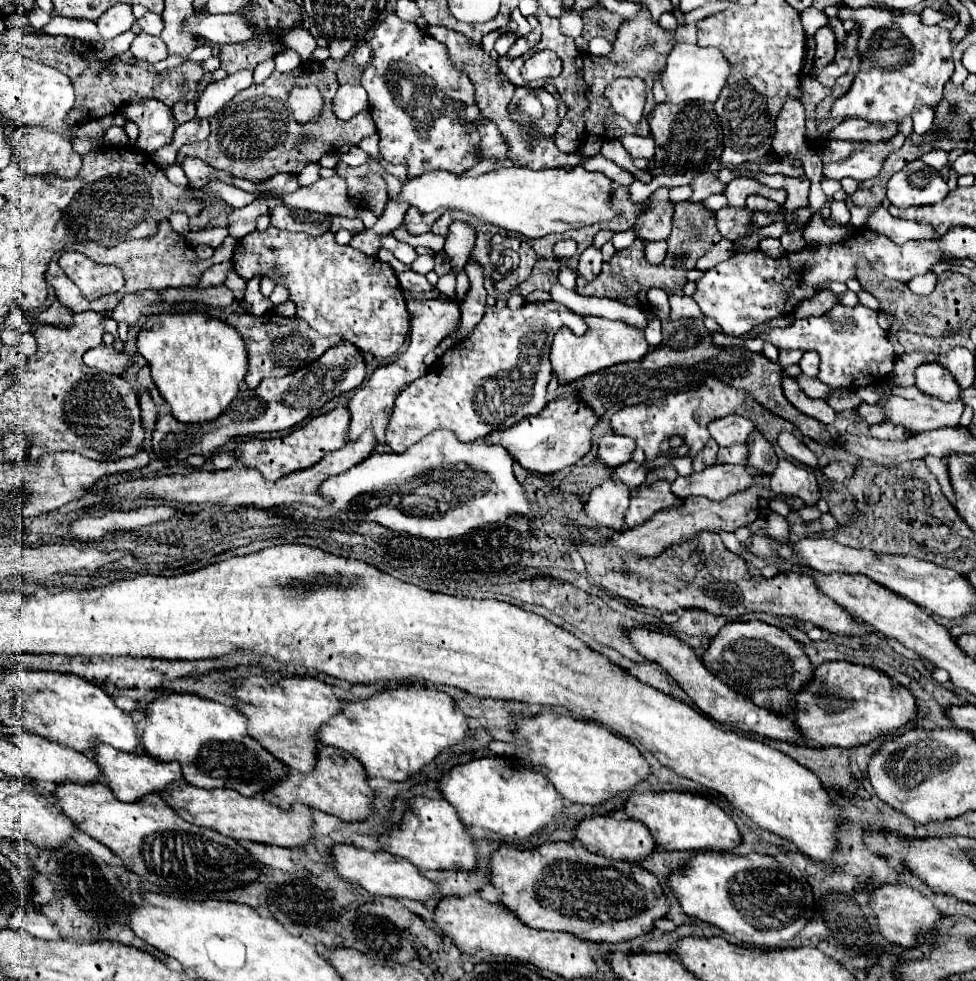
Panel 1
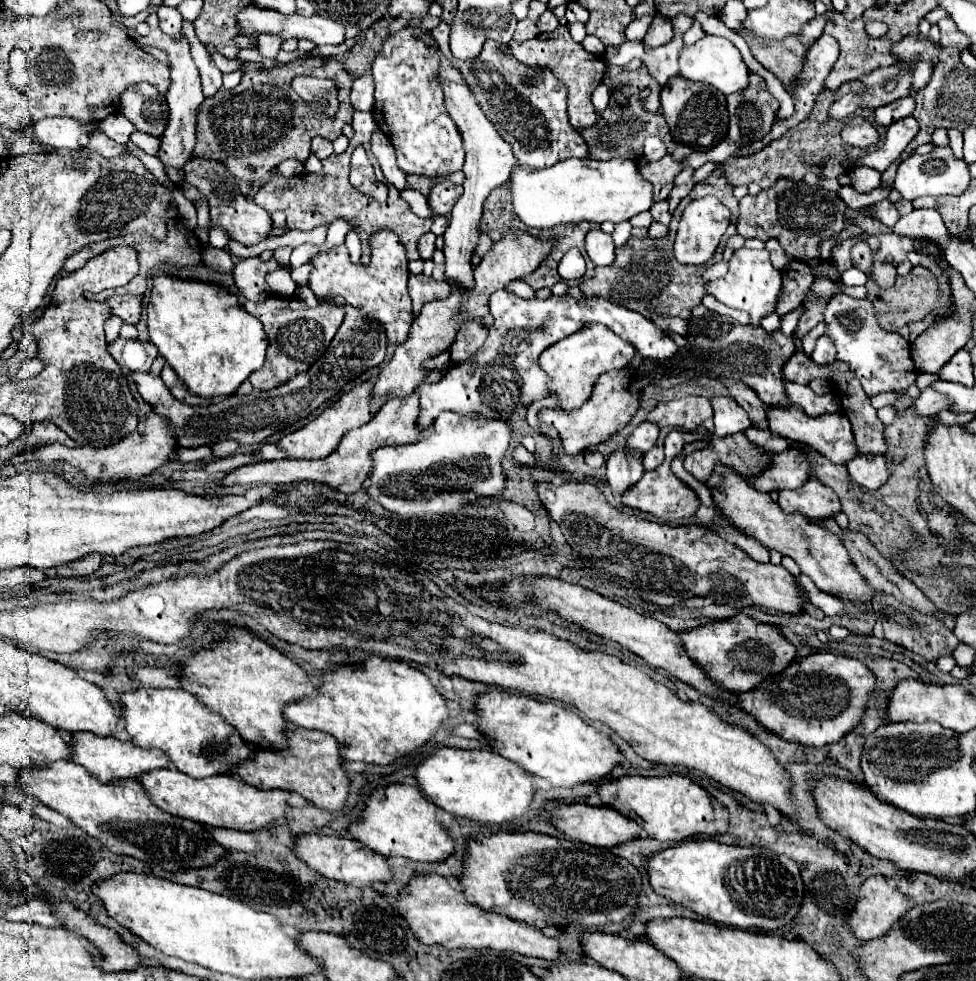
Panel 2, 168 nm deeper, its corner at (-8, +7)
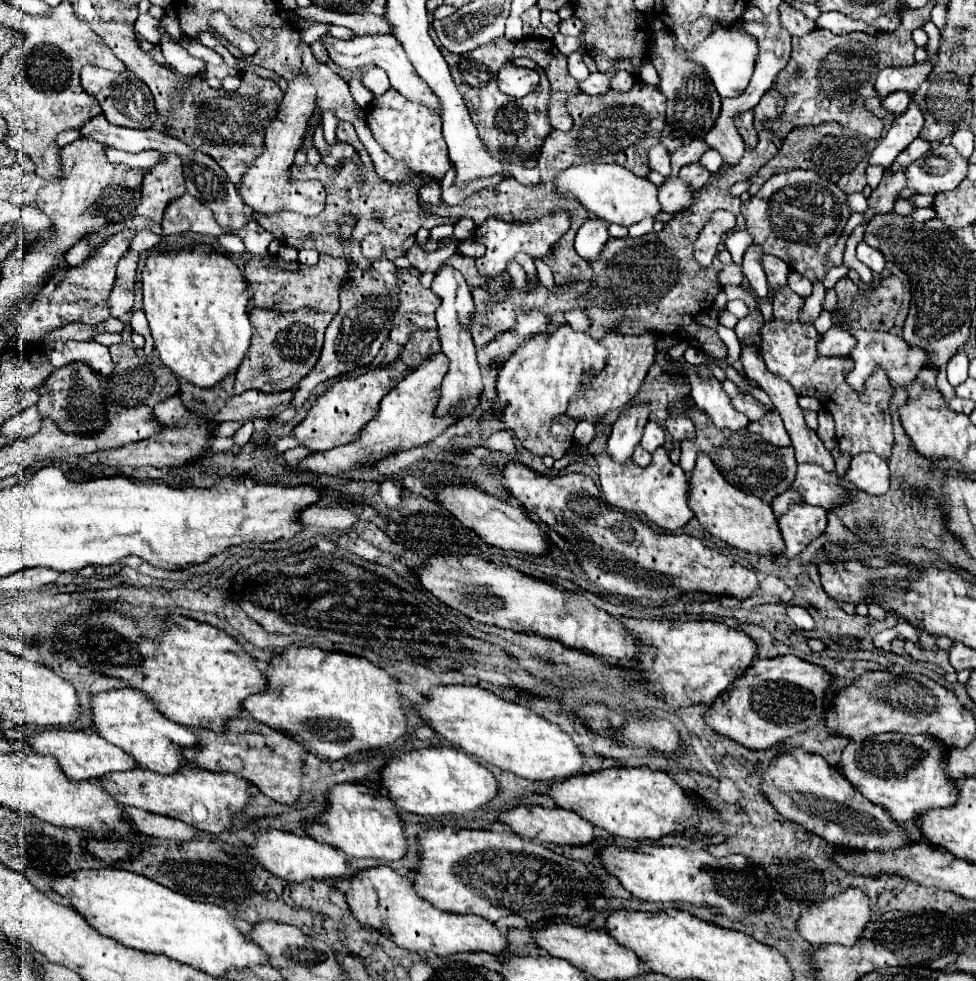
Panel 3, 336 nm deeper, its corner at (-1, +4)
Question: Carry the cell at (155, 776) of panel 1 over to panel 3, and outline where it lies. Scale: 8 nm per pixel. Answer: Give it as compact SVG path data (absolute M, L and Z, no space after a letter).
M44 729L42 733L34 733L30 737L24 739L26 747L30 747L36 753L42 755L52 755L60 769L64 771L64 775L72 781L86 781L86 779L98 779L104 773L112 773L112 771L128 771L138 767L138 763L126 755L124 751L120 751L116 745L108 743L106 739L102 739L96 733L86 733L86 731L68 731L68 729Z

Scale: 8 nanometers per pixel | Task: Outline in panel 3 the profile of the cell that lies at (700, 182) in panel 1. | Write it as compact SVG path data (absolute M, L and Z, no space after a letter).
M820 123L820 125L806 125L806 127L796 127L782 143L780 153L772 157L756 177L752 177L752 187L750 195L756 195L762 183L766 183L774 173L790 171L790 169L812 169L818 175L824 175L830 179L834 185L838 185L844 193L856 193L866 187L866 167L870 165L868 159L874 151L878 141L862 139L854 131L842 127L840 123Z

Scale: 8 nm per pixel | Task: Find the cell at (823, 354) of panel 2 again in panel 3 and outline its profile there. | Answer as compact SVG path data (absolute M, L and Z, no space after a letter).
M830 327L818 343L820 355L848 355L852 347L856 347L856 337L848 335L848 331L840 331L840 327Z

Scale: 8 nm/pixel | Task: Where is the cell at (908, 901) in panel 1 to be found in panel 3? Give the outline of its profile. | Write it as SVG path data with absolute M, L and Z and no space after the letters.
M848 889L832 899L806 907L800 919L796 921L796 931L800 933L802 939L806 939L814 947L824 945L824 943L838 943L838 945L852 947L870 919L872 919L872 913L868 905L868 895L862 893L860 889Z

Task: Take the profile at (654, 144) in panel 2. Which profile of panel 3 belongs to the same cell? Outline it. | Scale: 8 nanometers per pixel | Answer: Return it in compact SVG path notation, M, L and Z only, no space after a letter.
M656 145L656 147L650 149L648 163L650 163L650 169L652 171L662 173L664 177L670 175L670 155L668 155L668 151L662 145Z

